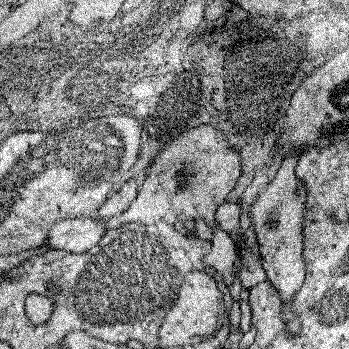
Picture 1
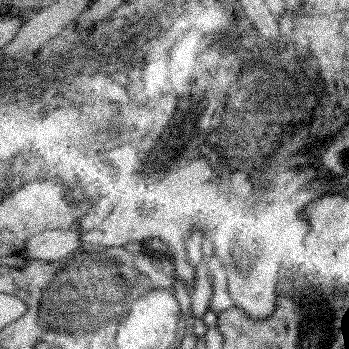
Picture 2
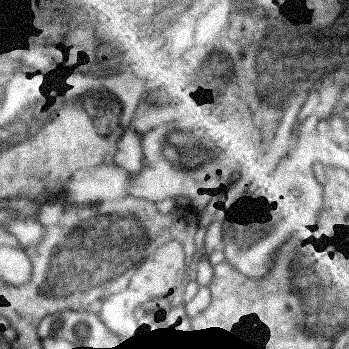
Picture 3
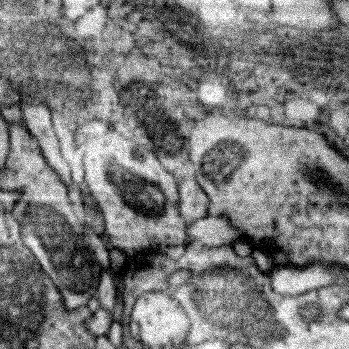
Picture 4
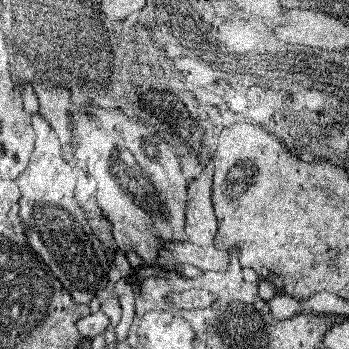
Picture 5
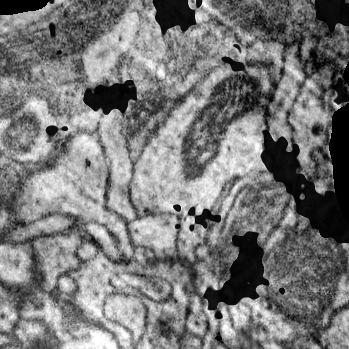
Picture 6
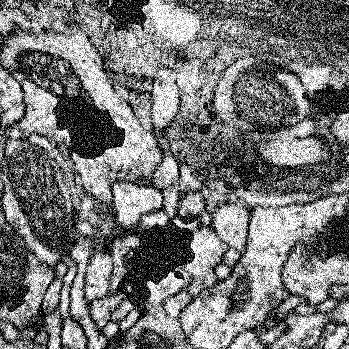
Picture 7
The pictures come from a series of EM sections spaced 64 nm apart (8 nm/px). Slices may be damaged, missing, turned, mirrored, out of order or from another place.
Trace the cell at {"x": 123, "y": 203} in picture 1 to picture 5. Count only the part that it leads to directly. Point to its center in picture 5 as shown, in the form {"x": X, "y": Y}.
{"x": 202, "y": 224}

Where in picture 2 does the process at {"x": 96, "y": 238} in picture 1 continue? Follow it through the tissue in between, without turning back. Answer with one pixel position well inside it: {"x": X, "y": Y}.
{"x": 51, "y": 245}

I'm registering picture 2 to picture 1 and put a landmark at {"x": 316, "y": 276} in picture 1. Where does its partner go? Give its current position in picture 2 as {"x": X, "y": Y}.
{"x": 290, "y": 312}

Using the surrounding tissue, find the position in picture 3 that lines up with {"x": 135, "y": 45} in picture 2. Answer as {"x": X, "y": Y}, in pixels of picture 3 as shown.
{"x": 175, "y": 13}

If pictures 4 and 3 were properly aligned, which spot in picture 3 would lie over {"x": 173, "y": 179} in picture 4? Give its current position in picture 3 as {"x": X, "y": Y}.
{"x": 157, "y": 125}

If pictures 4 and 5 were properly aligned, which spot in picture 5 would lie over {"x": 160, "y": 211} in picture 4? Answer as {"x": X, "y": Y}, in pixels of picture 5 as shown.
{"x": 171, "y": 227}

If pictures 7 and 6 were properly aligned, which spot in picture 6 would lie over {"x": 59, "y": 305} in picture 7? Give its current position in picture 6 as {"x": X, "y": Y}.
{"x": 233, "y": 322}

